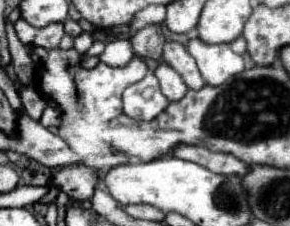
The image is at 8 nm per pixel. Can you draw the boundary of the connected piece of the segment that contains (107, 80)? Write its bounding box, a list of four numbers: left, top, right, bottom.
[53,57,147,155]

